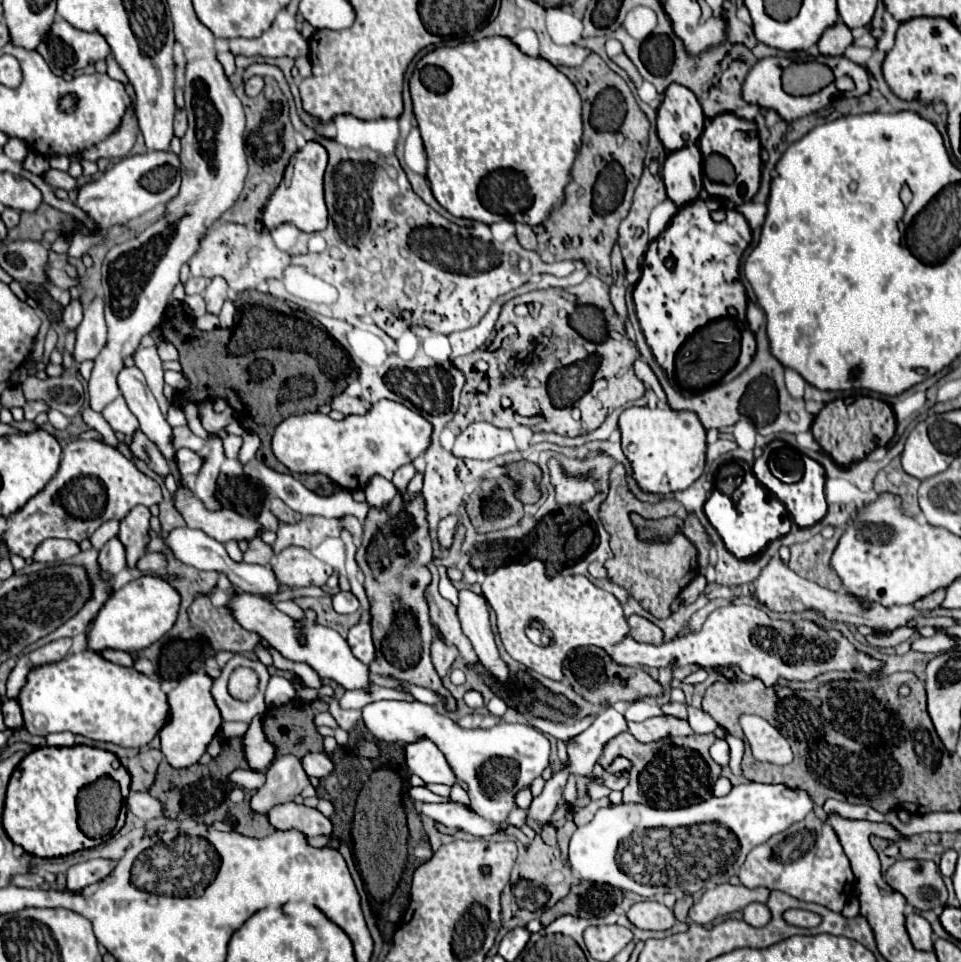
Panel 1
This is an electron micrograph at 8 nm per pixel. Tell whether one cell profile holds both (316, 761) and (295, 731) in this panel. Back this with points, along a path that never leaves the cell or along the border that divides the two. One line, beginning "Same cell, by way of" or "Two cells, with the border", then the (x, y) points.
Two cells, with the border (302, 759), (309, 752), (320, 752), (323, 750)

